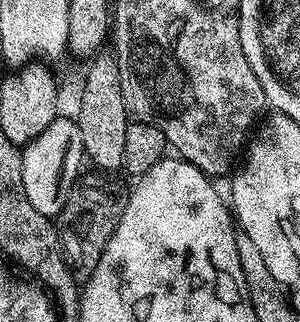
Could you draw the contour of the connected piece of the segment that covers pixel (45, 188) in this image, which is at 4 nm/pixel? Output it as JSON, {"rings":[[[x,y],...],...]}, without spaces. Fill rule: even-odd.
{"rings":[[[74,117],[55,118],[53,124],[49,124],[49,128],[41,132],[41,136],[37,136],[37,140],[22,147],[21,153],[21,180],[25,184],[25,196],[29,196],[29,204],[33,204],[37,212],[41,212],[46,218],[54,219],[71,199],[71,192],[80,181],[79,169],[85,166],[78,121]]]}

